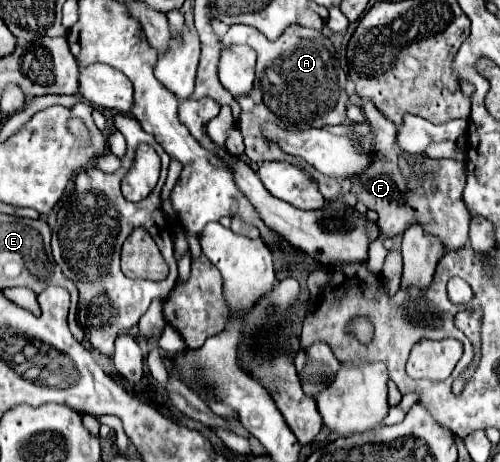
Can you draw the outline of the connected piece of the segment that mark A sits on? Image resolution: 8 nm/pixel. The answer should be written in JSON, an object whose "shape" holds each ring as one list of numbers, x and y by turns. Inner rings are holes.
{"shape":[[235,24,229,28,223,40,247,44,257,52,255,84,251,92,237,98,237,104,241,106,241,122,237,122,237,128,243,134,245,154,249,160,259,160,259,164,267,158,291,160,291,156,265,148,263,136,259,132,263,122,275,122,283,128,307,128,307,122,311,128,341,124,347,106,347,94,343,90,347,76,339,76,333,42,321,32,291,24,277,40,267,40,257,28]]}

